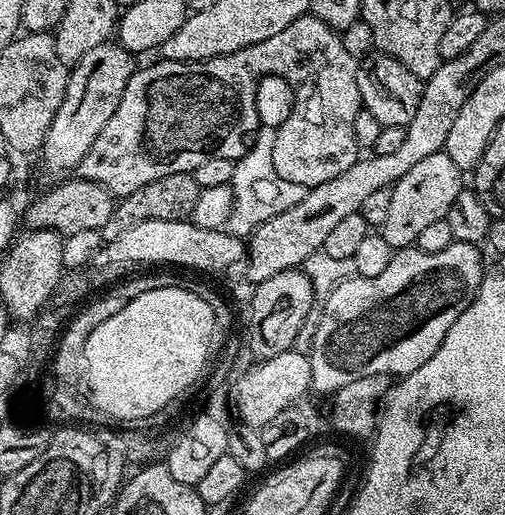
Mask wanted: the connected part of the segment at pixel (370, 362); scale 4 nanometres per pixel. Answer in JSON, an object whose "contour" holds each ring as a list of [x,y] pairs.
{"contour":[[[457,242],[437,254],[421,252],[417,246],[399,248],[377,278],[355,274],[337,284],[321,301],[322,317],[314,328],[314,344],[308,353],[313,391],[333,394],[348,386],[348,382],[356,382],[356,378],[368,378],[368,374],[401,378],[412,374],[412,370],[420,370],[436,354],[440,342],[444,342],[444,334],[452,330],[452,322],[468,310],[480,290],[484,263],[478,251],[475,245]]]}

